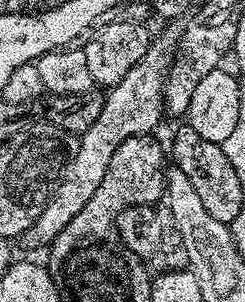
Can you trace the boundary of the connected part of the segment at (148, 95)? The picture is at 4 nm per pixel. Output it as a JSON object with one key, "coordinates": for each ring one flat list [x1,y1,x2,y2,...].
{"coordinates":[[171,21,164,27,167,28,160,35,156,34,149,49,145,49,145,57,141,57,141,61,137,61,137,65,133,65,133,69,129,69,129,73,125,73,125,77,106,92,101,113,97,113,97,117,86,124,87,132,80,137,79,148,76,151,74,148,73,154,68,158,67,167,63,170,63,176,51,199,45,209,41,209,41,217,37,217,35,224,27,230,26,242,50,245,57,233,61,233,61,229,65,229,65,225,69,225,69,221,73,221,73,217,77,217,77,213,81,213,81,209,89,205,89,197,97,193,97,185,101,185,101,180,105,178,109,160,113,153,117,153,117,145,121,145,121,141,129,141,129,137,151,135,159,118,164,118,163,86,177,45,181,41,184,24]]}

